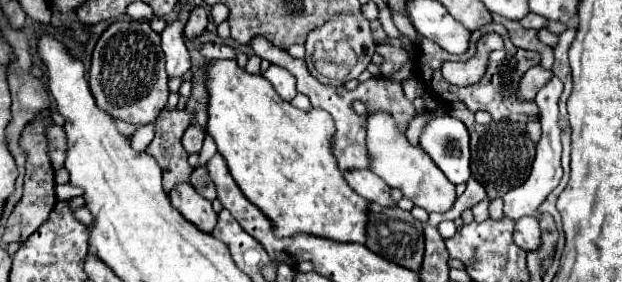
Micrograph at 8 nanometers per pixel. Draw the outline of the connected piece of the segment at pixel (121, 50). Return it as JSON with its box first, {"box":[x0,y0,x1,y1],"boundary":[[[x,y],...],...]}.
{"box":[89,20,169,126],"boundary":[[[117,20],[109,24],[93,50],[89,84],[97,106],[113,118],[135,126],[155,122],[169,96],[165,58],[161,58],[161,36],[151,30],[147,20]]]}

